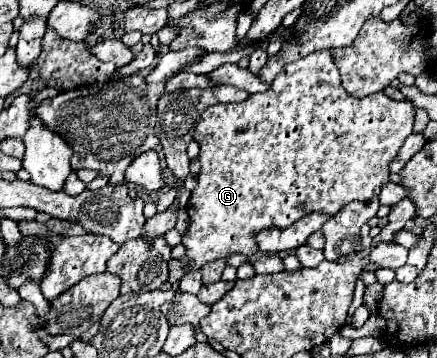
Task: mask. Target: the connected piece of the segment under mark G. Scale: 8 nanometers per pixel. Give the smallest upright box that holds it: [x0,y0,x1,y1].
[170,48,414,282]

